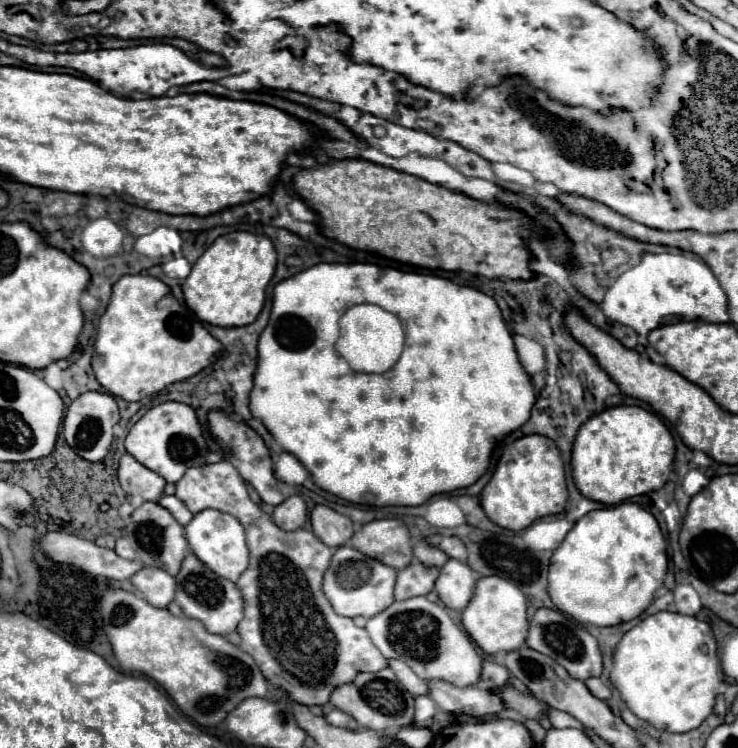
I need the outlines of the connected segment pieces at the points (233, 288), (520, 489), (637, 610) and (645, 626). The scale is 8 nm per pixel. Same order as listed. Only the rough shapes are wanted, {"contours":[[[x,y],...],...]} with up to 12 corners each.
{"contours":[[[268,236],[216,238],[182,284],[194,314],[248,326],[276,268]],[[540,434],[504,450],[480,496],[514,532],[564,510],[560,450]],[[634,502],[588,512],[554,550],[552,602],[574,620],[638,618],[666,540]],[[656,612],[610,682],[642,720],[698,728],[722,680],[708,622]]]}

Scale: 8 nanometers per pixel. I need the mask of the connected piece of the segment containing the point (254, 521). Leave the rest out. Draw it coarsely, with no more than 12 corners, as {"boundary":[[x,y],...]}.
{"boundary":[[228,460],[176,496],[244,526],[240,650],[306,706],[388,660],[322,592],[332,550],[280,530]]}

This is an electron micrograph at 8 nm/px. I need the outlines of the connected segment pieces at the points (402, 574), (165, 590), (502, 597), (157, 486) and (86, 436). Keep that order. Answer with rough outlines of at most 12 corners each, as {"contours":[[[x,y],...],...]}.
{"contours":[[[420,562],[398,572],[394,598],[432,592],[438,568]],[[144,566],[130,582],[156,608],[174,600],[174,578]],[[482,576],[462,626],[486,652],[526,640],[526,598],[500,576]],[[124,454],[118,480],[124,492],[156,502],[164,478]],[[84,392],[66,412],[66,444],[84,460],[108,454],[120,420],[108,392]]]}

